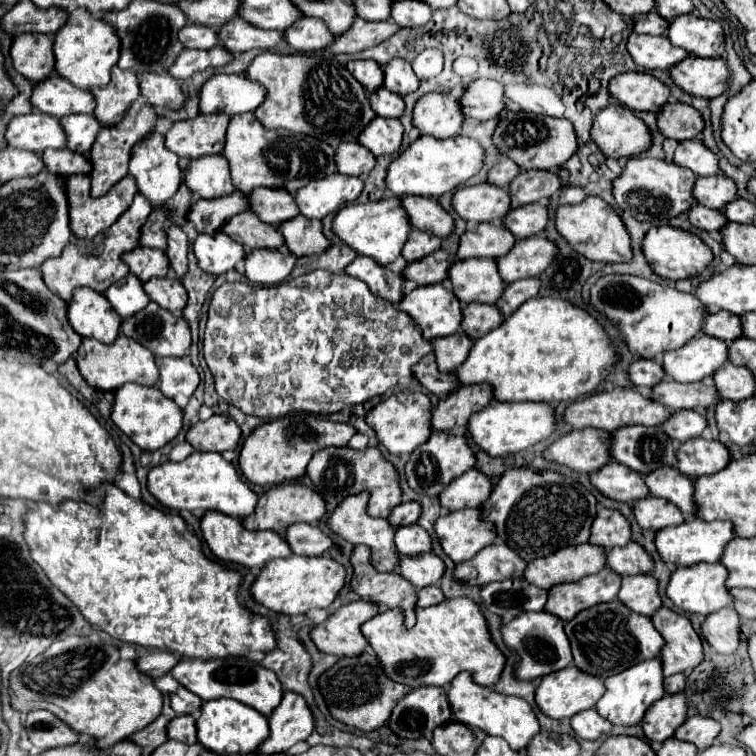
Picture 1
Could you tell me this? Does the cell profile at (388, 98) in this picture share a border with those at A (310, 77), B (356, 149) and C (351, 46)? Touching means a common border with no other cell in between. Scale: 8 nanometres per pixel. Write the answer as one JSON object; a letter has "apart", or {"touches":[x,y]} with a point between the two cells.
{"A":{"touches":[370,105]},"B":"apart","C":"apart"}

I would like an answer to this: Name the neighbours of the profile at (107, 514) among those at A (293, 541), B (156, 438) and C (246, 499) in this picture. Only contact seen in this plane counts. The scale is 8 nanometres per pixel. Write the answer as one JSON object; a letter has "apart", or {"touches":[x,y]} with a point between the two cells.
{"A":"apart","B":"apart","C":{"touches":[171,511]}}

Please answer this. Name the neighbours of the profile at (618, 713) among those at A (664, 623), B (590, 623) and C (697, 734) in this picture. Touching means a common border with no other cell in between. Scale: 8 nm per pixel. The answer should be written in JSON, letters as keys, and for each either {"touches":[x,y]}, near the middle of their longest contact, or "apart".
{"A":{"touches":[661,667]},"B":{"touches":[630,665]},"C":"apart"}

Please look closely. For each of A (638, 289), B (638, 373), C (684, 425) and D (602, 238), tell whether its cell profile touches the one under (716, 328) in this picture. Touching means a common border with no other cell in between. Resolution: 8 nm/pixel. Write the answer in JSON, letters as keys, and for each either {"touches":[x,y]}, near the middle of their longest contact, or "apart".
{"A":{"touches":[702,321]},"B":"apart","C":"apart","D":"apart"}

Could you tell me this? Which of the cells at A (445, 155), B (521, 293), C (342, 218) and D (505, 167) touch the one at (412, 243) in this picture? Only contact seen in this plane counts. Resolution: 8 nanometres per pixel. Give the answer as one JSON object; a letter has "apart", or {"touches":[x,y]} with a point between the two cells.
{"A":"apart","B":"apart","C":{"touches":[405,241]},"D":"apart"}

